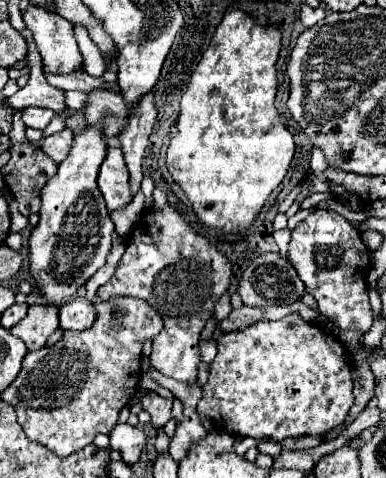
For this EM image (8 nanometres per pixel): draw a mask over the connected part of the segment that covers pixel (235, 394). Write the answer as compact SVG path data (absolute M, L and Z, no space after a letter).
M293 312L293 314L287 314L285 318L277 320L277 322L271 322L271 320L259 320L255 324L251 324L249 328L245 330L239 330L239 332L227 332L223 334L219 340L217 340L217 356L209 368L209 380L207 384L203 386L203 396L197 404L197 410L205 416L209 416L213 420L213 426L217 430L225 430L229 432L231 436L239 436L239 438L245 438L245 436L251 436L251 438L257 438L257 440L283 440L283 438L297 438L297 436L323 436L327 434L331 428L339 426L349 408L353 406L353 380L351 380L351 358L345 350L345 346L325 328L317 326L317 324L311 324L311 322L305 322L301 318L299 312Z

